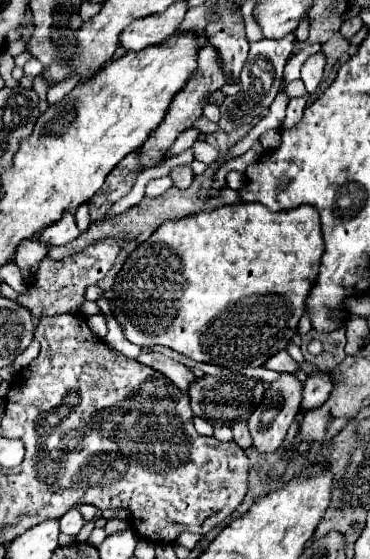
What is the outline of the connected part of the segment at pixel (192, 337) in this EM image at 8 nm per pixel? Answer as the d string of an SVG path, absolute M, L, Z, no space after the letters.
M244 201L234 203L234 205L224 205L224 207L218 207L212 211L200 211L200 213L194 213L190 217L176 219L176 221L166 221L166 225L160 225L158 231L150 239L146 239L144 243L140 243L132 251L132 255L126 259L124 267L116 275L112 299L110 299L114 317L116 317L116 321L120 321L124 325L126 339L140 345L140 347L164 345L164 347L170 347L170 349L186 355L192 361L222 365L222 367L228 367L234 371L238 371L242 367L260 367L266 363L266 359L270 359L272 355L276 355L278 351L288 347L292 335L298 329L298 321L306 311L306 299L310 295L312 285L316 283L320 259L324 253L324 239L322 239L320 229L322 229L320 213L312 205L300 205L296 209L274 213L260 203L244 203Z

